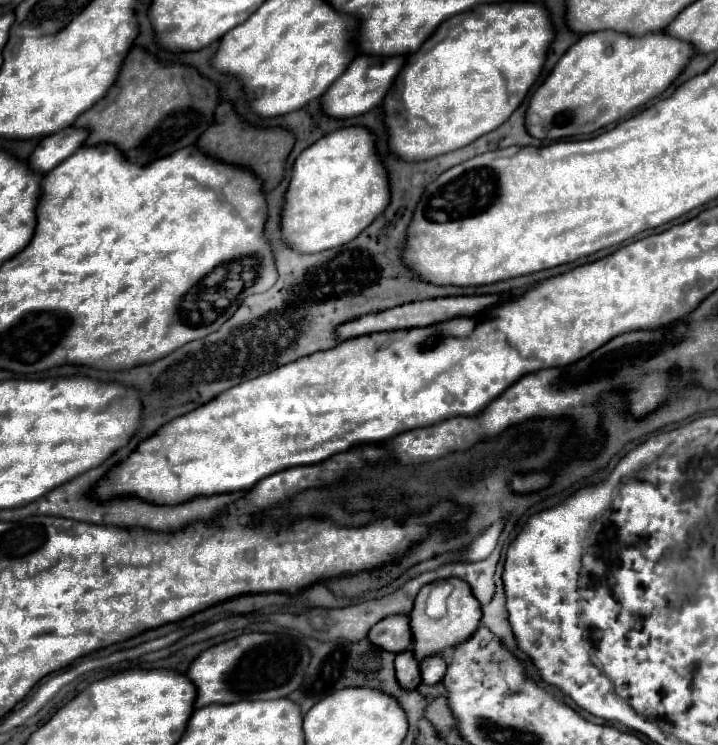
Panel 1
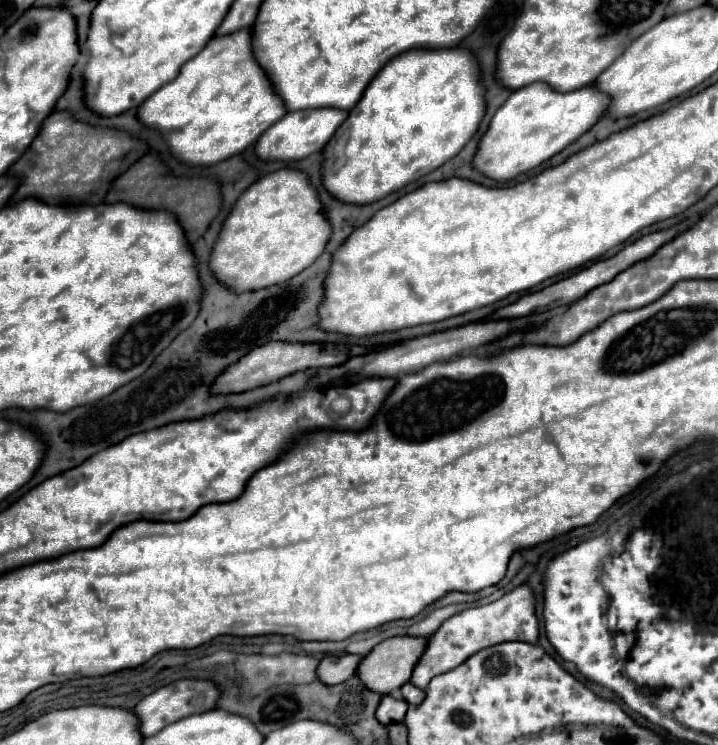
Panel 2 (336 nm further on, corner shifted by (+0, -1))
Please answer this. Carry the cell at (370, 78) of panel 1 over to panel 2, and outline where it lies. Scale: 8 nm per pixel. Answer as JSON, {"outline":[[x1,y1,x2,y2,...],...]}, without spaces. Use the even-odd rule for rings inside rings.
{"outline":[[336,108,290,112,284,116,284,120,278,120,276,124,272,124,272,128,268,128,268,132,264,132,264,136,260,136,260,140,254,146,254,154,266,162,302,160,302,158,306,158,314,152,320,152,324,148,328,138,332,138,336,128,342,124,344,116,346,116,346,112,340,112]]}

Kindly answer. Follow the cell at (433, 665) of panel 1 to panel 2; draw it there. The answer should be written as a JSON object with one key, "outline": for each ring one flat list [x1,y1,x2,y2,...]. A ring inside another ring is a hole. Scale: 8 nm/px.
{"outline":[[408,682,408,684,404,684,404,686,400,688,400,696,402,696,408,704,418,706,418,704,424,700,424,690,420,690,420,688,416,688,416,686,412,686,412,684]]}

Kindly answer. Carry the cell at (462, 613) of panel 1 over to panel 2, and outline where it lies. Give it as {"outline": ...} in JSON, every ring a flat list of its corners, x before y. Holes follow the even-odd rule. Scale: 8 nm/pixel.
{"outline":[[410,636,388,638,384,642,380,642,378,646,374,646,370,650,370,654,366,654,360,660,360,664,356,668,356,674,360,674,362,684,366,688,372,688,372,692,380,692,382,696,394,694,402,684,406,684,410,680,414,664,422,656,424,648,426,648,426,638,410,638]]}

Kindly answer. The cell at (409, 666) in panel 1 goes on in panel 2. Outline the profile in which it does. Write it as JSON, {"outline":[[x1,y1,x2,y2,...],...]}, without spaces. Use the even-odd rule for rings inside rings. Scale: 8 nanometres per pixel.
{"outline":[[382,696,380,706,376,710,376,720,380,720,380,724,388,726,394,722,402,722,406,716,408,704,402,698,396,696]]}

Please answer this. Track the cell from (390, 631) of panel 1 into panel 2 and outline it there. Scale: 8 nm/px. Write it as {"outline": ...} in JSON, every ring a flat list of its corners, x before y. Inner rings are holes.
{"outline":[[344,654,344,656,324,656,318,664,318,680,328,686,336,686,356,674,356,666,362,656]]}

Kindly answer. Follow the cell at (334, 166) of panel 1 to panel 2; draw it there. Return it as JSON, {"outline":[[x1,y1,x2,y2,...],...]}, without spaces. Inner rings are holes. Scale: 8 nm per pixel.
{"outline":[[282,168,254,182,236,200,212,246,208,268,212,270,214,278,222,286,232,288,232,292,250,292,256,288,268,288,272,284,290,280,292,276,308,268,320,256,328,238,330,238,330,224,322,216,322,204,312,186,308,184,308,178,296,170]]}

